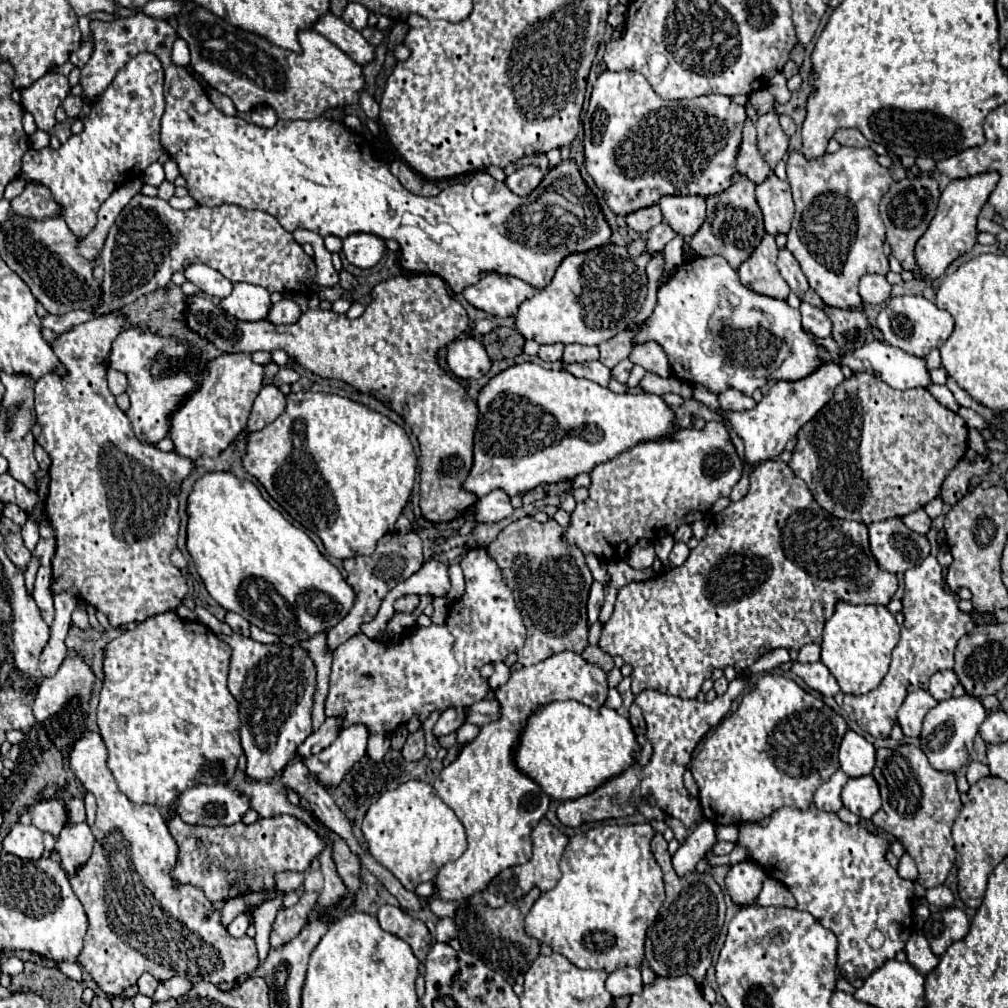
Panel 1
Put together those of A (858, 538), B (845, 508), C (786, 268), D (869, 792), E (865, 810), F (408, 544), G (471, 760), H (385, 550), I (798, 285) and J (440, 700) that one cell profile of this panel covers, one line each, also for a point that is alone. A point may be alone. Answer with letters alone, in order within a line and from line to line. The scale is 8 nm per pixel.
A
B
C I
D E
F H
G
J

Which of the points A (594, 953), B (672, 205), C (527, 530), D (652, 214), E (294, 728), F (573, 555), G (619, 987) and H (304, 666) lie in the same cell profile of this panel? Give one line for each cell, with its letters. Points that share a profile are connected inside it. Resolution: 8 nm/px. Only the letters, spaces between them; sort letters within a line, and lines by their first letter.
A
B
C F
D
E H
G

